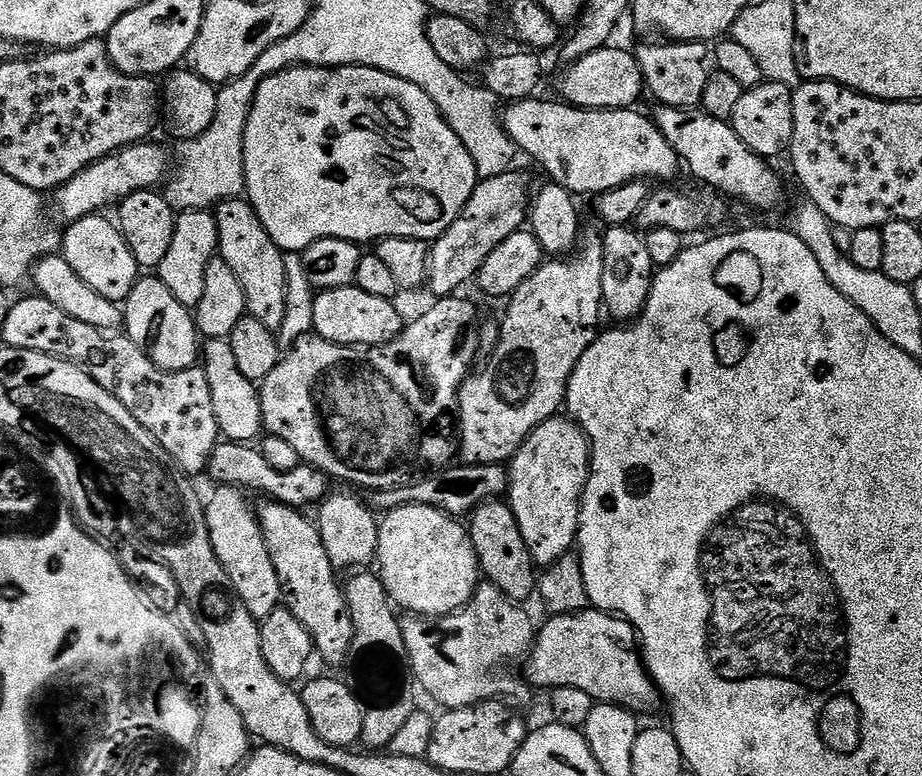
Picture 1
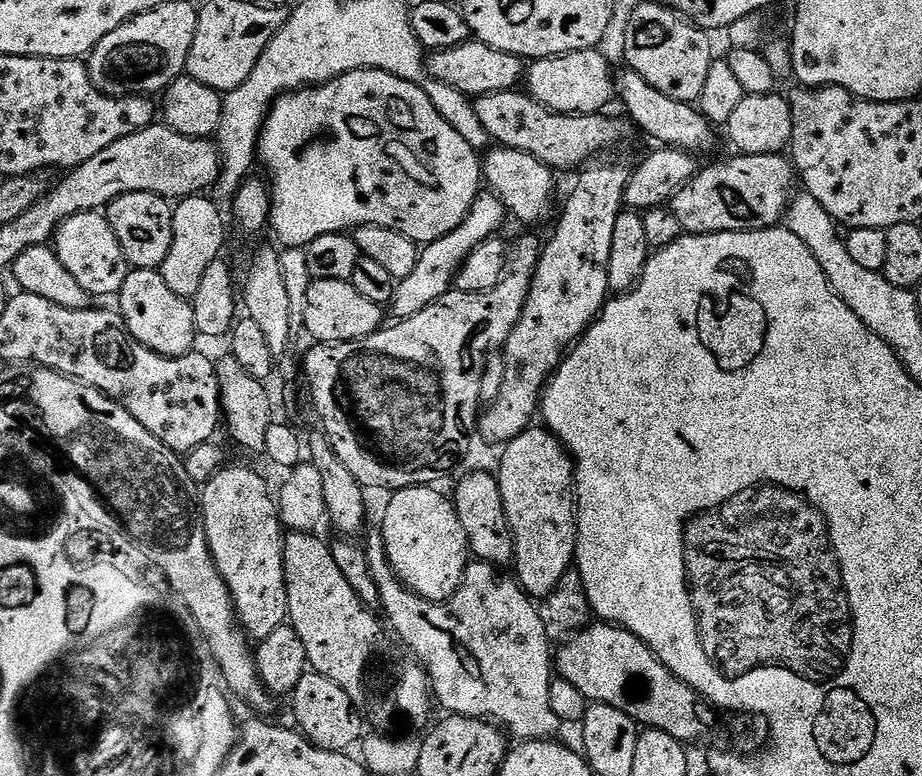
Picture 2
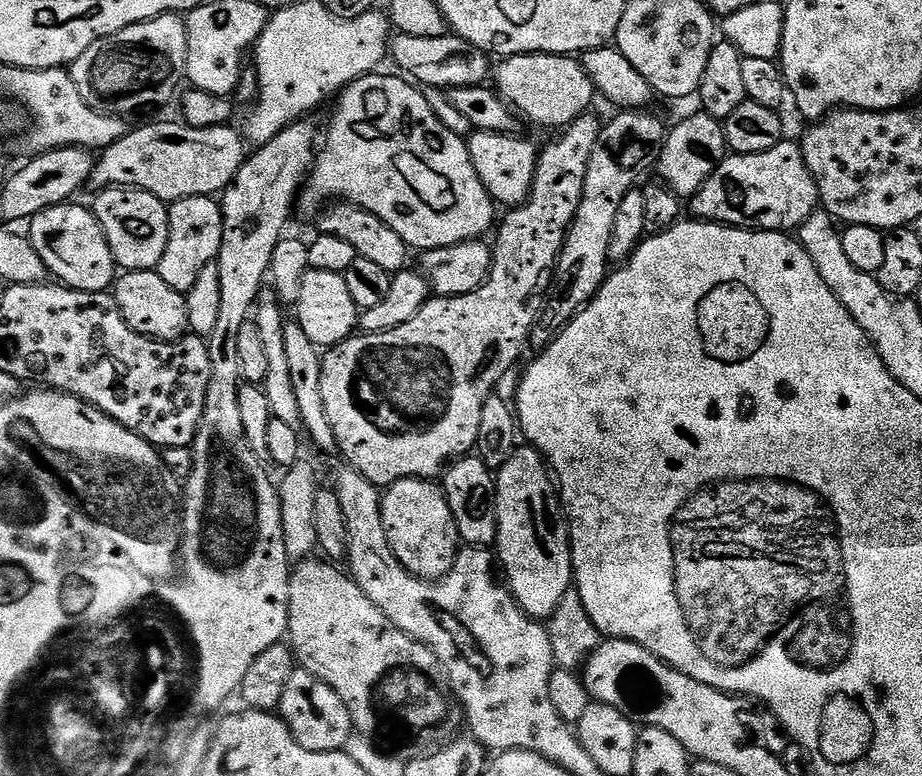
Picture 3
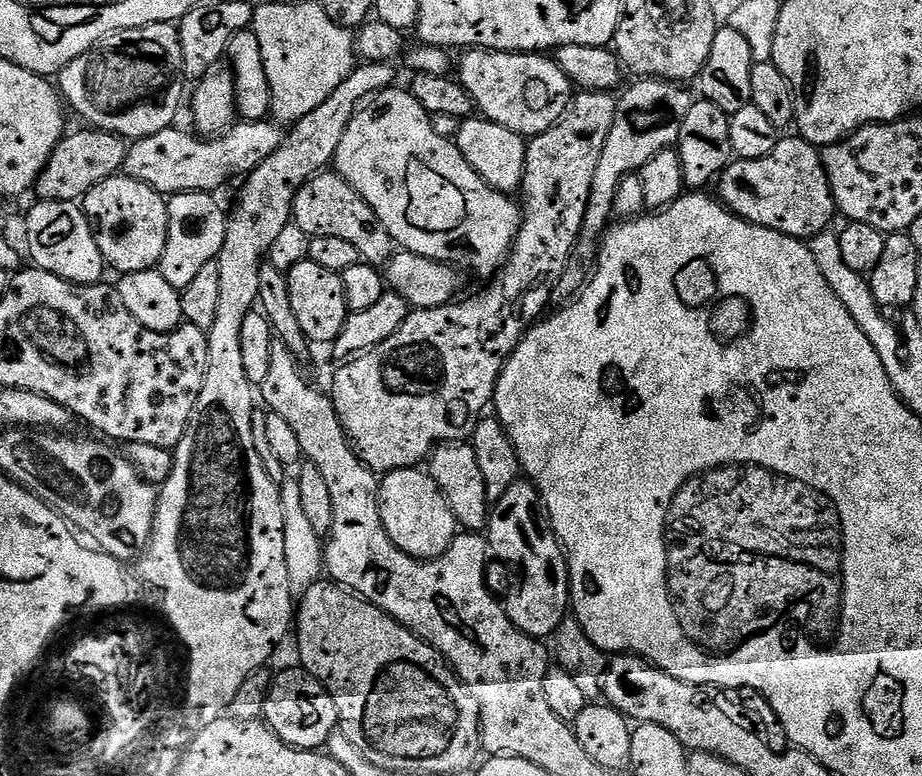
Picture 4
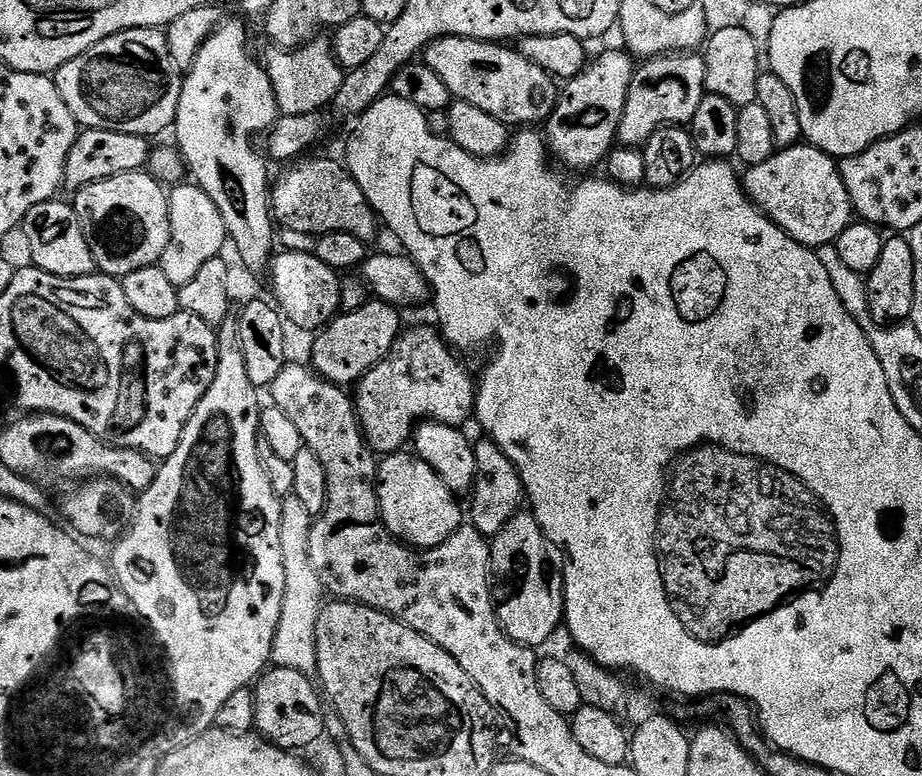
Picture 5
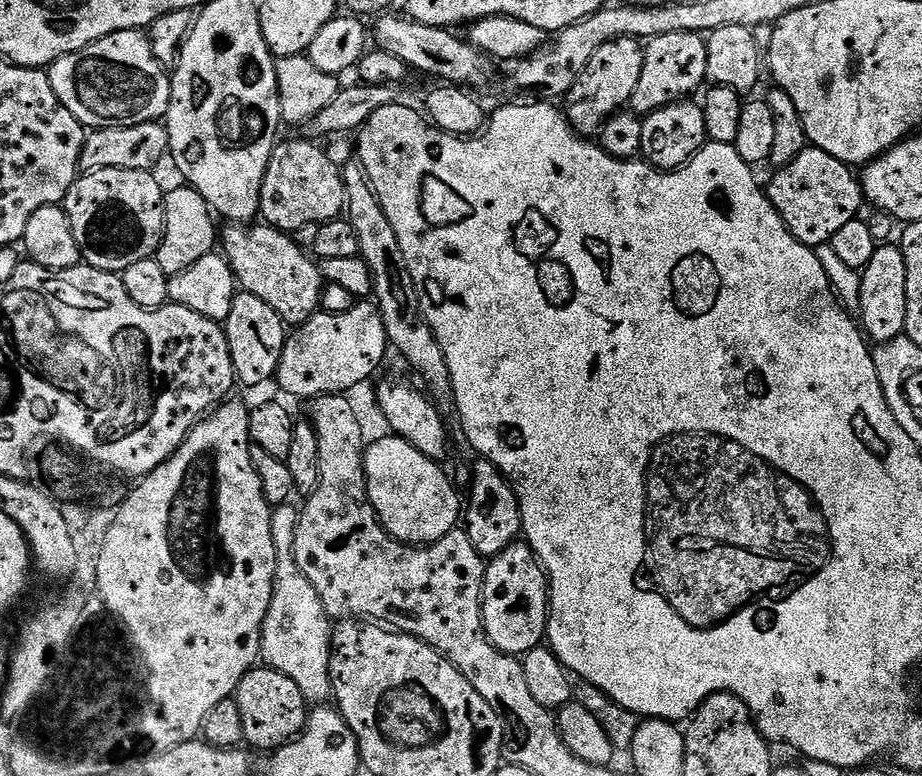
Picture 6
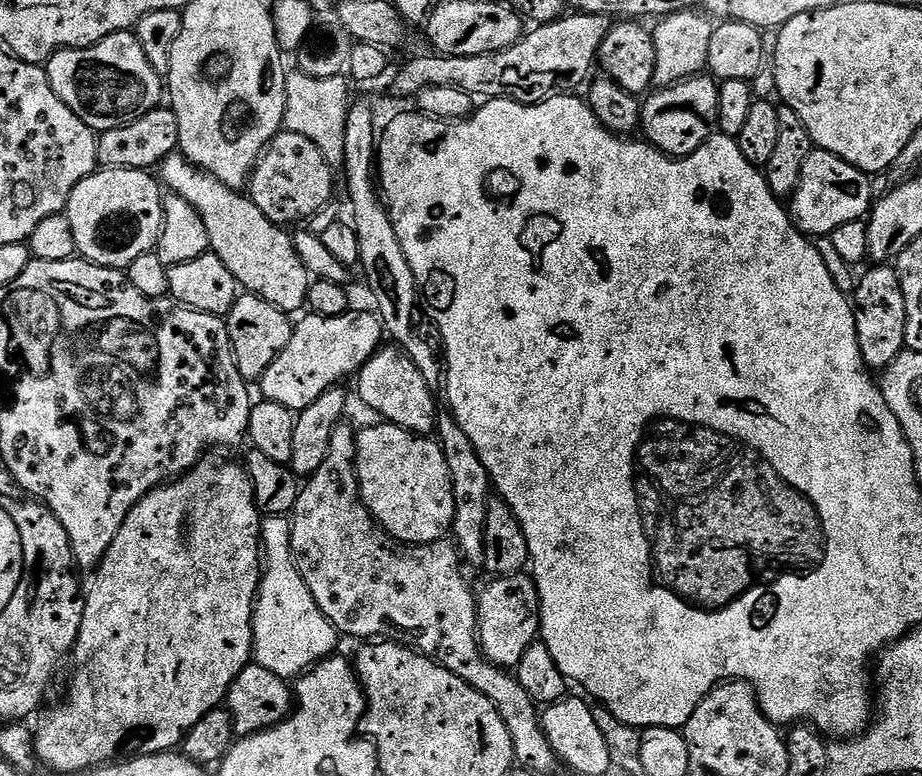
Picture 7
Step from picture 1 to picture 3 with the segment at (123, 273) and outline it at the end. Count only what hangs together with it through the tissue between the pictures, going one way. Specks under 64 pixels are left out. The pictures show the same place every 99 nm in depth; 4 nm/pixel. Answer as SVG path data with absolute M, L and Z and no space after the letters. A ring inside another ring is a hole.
M76 203L59 204L42 210L32 217L26 235L32 241L34 250L38 250L38 256L48 267L49 273L64 287L79 292L109 291L118 275L118 265L110 250L110 242L106 242L106 234L96 221L95 211Z

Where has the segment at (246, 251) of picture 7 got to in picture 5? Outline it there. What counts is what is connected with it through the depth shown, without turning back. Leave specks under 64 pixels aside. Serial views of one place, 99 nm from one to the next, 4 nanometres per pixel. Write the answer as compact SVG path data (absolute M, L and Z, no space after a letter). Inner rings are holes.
M277 251L270 265L271 276L271 299L291 327L293 324L304 332L315 333L336 319L340 312L341 277L336 277L339 276L337 269L326 266L312 252Z

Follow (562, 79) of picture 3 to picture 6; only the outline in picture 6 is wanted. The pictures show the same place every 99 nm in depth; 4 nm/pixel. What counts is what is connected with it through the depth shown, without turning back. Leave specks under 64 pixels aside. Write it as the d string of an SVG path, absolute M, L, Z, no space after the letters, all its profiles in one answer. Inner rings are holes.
M389 10L375 17L374 44L377 49L386 54L394 54L394 58L402 58L409 69L426 72L430 76L441 76L441 81L465 90L484 88L496 76L497 61L484 52L479 52L474 45L469 44L463 35L455 36L455 31L426 26L413 20L407 14L395 16L395 11Z

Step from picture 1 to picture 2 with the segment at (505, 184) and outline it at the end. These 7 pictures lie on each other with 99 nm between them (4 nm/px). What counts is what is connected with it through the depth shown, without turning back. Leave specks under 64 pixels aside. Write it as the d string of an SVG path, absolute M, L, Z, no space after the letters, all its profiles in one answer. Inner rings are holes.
M482 192L476 197L463 219L453 232L438 238L432 244L423 245L419 249L420 257L410 273L410 278L399 281L396 285L396 295L390 305L396 318L413 316L426 306L430 306L438 298L442 298L453 287L456 273L464 265L464 259L472 253L475 248L482 246L484 240L493 239L495 232L507 219L507 211L500 203L500 197L492 192Z

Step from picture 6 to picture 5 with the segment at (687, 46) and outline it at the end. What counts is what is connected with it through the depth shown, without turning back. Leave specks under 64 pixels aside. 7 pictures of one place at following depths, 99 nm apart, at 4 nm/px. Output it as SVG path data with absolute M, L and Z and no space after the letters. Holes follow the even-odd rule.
M695 51L670 52L667 56L645 59L637 67L634 78L630 82L630 90L626 94L626 110L622 110L619 143L624 146L643 146L650 138L650 134L654 134L654 130L665 126L691 125L694 114L698 114L698 106L702 106L706 95L705 82L704 57Z

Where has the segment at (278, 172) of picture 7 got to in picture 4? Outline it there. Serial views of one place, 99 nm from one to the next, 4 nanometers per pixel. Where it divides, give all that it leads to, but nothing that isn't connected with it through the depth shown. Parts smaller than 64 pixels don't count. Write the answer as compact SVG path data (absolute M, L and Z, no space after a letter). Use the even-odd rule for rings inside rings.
M325 170L313 176L300 187L292 203L292 219L308 237L343 238L351 242L366 264L387 266L394 255L394 241L390 230L382 226L382 218L374 214L374 210L335 170Z

